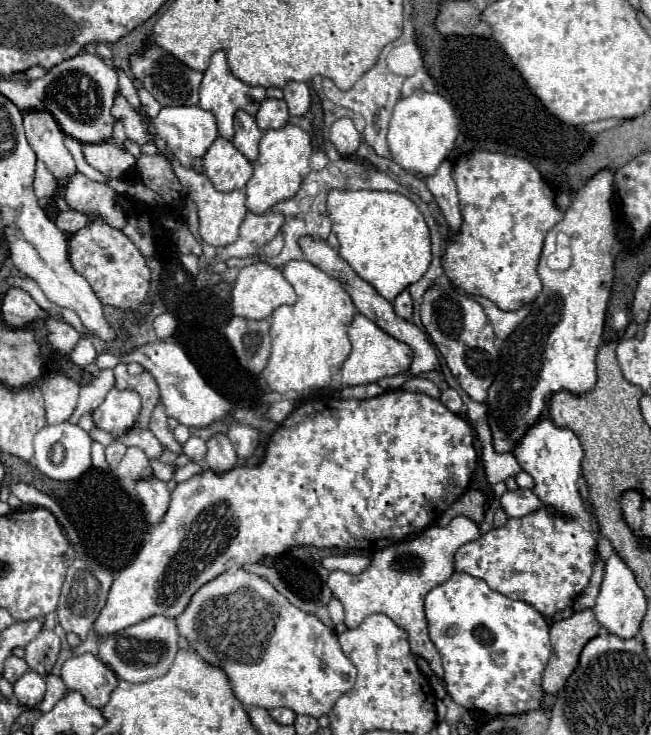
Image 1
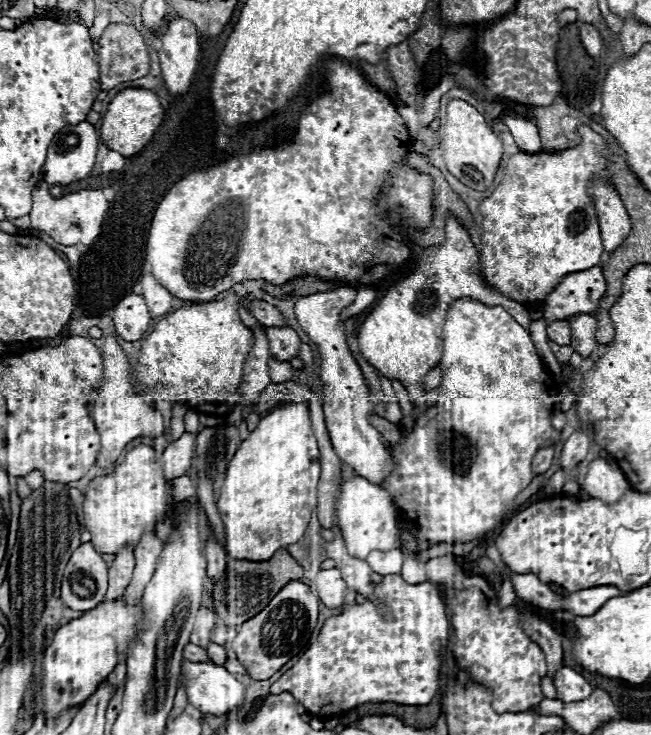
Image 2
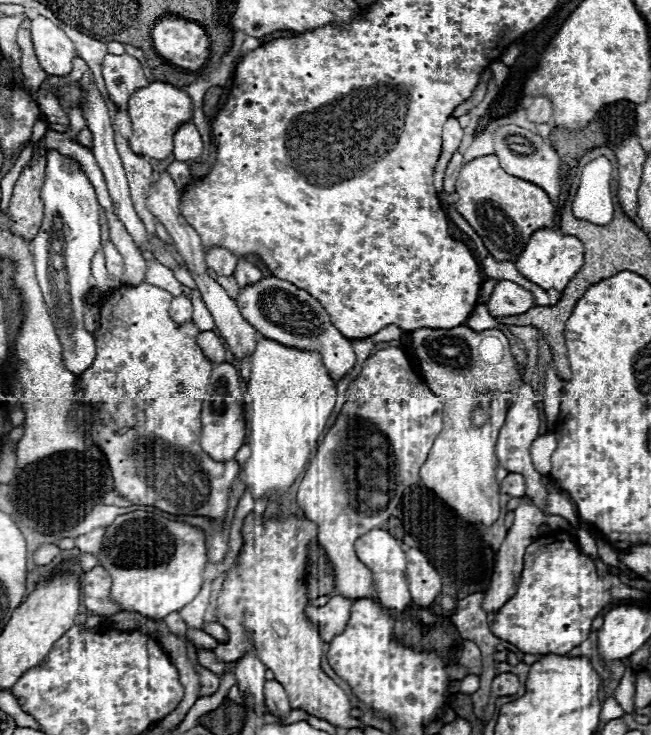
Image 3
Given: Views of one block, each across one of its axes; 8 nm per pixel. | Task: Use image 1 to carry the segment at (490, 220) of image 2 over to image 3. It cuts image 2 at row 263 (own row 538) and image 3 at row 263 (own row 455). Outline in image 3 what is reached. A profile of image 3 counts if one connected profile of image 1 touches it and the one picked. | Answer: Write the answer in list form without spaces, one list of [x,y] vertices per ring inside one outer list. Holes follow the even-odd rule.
[[[538,230],[528,246],[524,248],[524,252],[520,254],[520,258],[516,260],[516,270],[528,278],[532,284],[544,288],[544,290],[558,290],[562,292],[568,282],[580,272],[584,264],[584,246],[578,238],[574,236],[564,236],[560,234],[560,230]]]

